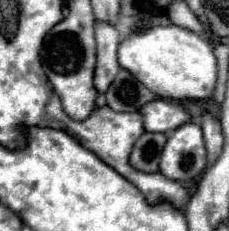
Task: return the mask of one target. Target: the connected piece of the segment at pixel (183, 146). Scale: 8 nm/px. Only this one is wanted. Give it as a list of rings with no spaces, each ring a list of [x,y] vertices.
[[[185,123],[175,129],[161,153],[159,169],[173,181],[189,181],[207,165],[203,131],[197,123]]]

